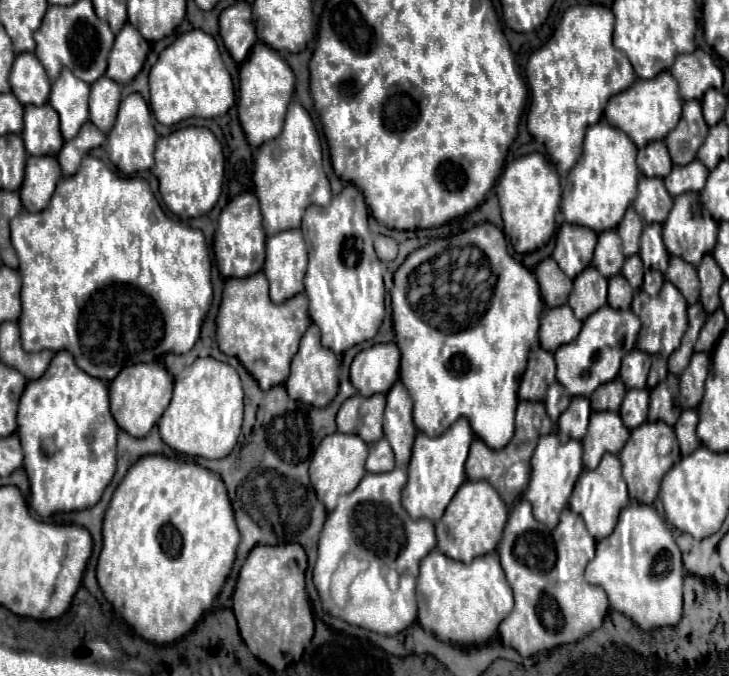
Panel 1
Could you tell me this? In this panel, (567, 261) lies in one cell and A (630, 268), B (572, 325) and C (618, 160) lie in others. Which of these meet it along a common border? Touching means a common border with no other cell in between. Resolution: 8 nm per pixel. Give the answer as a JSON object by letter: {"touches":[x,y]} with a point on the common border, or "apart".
{"A":"apart","B":"apart","C":{"touches":[580,226]}}

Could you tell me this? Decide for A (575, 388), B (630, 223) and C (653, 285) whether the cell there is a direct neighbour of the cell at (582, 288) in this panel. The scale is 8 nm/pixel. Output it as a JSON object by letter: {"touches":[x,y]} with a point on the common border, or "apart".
{"A":{"touches":[594,311]},"B":"apart","C":"apart"}

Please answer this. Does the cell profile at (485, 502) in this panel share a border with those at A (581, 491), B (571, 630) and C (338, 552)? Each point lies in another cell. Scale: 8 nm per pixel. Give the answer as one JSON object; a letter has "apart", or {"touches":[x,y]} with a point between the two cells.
{"A":"apart","B":{"touches":[503,530]},"C":{"touches":[435,534]}}

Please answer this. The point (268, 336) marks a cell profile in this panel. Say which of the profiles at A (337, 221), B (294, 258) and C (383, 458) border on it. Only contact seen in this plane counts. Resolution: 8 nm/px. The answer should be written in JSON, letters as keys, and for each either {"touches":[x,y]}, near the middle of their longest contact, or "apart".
{"A":{"touches":[307,307]},"B":{"touches":[269,291]},"C":"apart"}

